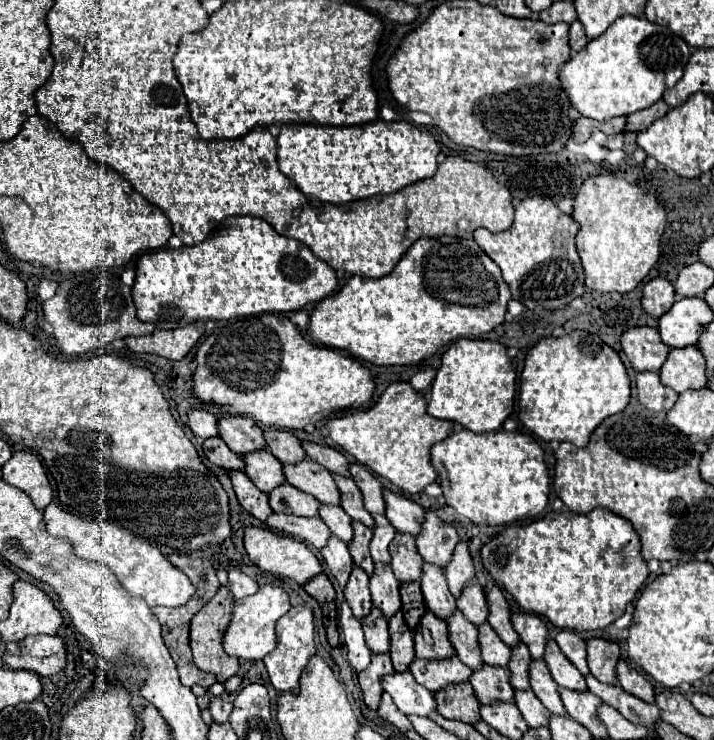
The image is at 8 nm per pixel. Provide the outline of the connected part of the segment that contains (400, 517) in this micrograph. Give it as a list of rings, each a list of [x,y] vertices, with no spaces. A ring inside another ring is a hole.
[[[384,489],[384,501],[386,501],[384,515],[394,525],[396,531],[410,533],[410,535],[416,535],[420,531],[420,525],[424,519],[424,509],[418,503],[414,503],[414,501],[406,499],[404,495],[394,493],[390,489]]]

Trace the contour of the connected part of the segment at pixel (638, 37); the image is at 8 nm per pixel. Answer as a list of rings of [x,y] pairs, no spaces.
[[[620,17],[616,19],[606,33],[602,33],[600,37],[596,37],[594,41],[588,43],[586,49],[574,53],[570,57],[570,61],[564,63],[564,67],[560,69],[560,81],[562,87],[566,89],[572,105],[590,119],[596,121],[606,121],[618,115],[630,115],[634,111],[646,109],[652,103],[656,103],[658,99],[662,99],[664,91],[666,91],[666,69],[674,69],[676,71],[676,83],[678,79],[684,75],[684,67],[690,59],[690,49],[684,43],[682,37],[674,35],[668,27],[650,23],[644,17]]]

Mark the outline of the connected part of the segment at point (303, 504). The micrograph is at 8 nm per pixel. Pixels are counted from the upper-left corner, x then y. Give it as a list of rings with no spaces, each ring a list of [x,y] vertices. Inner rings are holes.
[[[288,483],[270,491],[268,501],[276,513],[288,513],[288,515],[300,515],[300,517],[318,517],[318,501],[312,495],[292,487]]]

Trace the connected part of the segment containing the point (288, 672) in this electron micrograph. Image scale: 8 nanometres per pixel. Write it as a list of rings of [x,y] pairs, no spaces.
[[[296,605],[292,607],[276,625],[276,633],[278,633],[278,647],[276,651],[272,651],[270,655],[264,657],[264,665],[268,669],[270,681],[274,685],[274,689],[278,693],[284,691],[292,691],[298,693],[298,679],[302,669],[306,667],[308,659],[316,653],[316,645],[314,645],[314,617],[312,611],[306,605]]]

